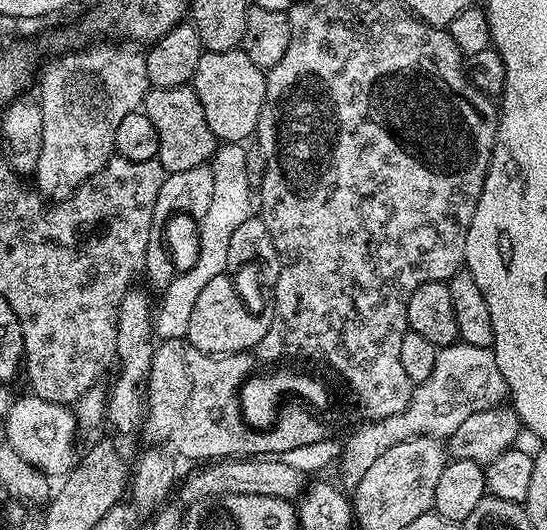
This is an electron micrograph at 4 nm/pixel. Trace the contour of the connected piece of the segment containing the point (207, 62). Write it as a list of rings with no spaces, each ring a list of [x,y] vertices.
[[[241,48],[232,51],[203,52],[200,63],[196,63],[196,75],[192,87],[200,99],[200,107],[204,107],[204,119],[208,119],[208,127],[212,127],[212,135],[222,143],[246,143],[255,136],[260,119],[260,111],[264,107],[266,94],[266,73]]]

